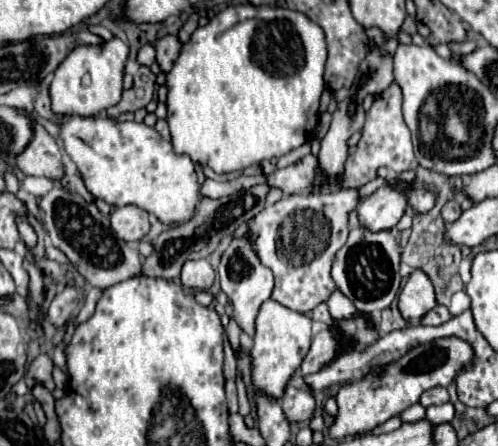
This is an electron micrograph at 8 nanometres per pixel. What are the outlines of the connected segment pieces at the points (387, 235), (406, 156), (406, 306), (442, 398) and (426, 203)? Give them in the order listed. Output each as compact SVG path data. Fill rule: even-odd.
M354 226L346 244L336 252L332 262L332 278L336 286L354 302L360 312L378 314L390 306L400 290L400 250L390 230L370 232L368 228Z
M392 82L382 94L374 98L372 108L366 112L366 122L362 126L362 136L356 146L356 154L348 156L344 164L344 182L342 188L360 188L362 184L376 178L376 170L380 166L394 168L394 172L402 174L406 170L414 170L418 166L412 142L410 142L410 130L404 124L402 118L402 92L396 82Z
M414 270L398 296L398 308L406 320L420 320L432 306L436 306L434 286L422 270Z
M436 386L436 388L430 388L428 392L424 392L424 394L422 394L420 404L422 404L424 408L428 408L430 404L444 404L444 402L448 402L448 400L450 400L450 396L448 396L446 388Z
M412 188L410 196L408 196L408 204L414 212L428 212L434 206L434 200L436 200L434 192L418 190L418 188Z

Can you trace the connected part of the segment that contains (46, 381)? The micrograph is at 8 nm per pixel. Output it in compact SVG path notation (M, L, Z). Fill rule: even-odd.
M40 354L40 356L32 362L32 366L30 366L30 374L32 374L32 378L38 380L38 382L42 382L48 390L54 388L52 366L54 366L54 364L52 364L52 360L50 360L46 354Z

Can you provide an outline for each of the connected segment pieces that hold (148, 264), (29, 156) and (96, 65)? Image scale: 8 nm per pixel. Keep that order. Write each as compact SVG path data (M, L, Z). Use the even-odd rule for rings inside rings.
M260 184L260 186L252 186L250 190L242 190L232 196L224 196L224 198L214 198L214 200L202 198L200 212L192 220L188 220L176 228L168 228L154 240L156 252L144 260L142 274L152 276L152 278L164 278L164 280L172 280L172 278L180 276L180 266L186 260L206 258L208 254L212 254L216 250L216 246L220 244L222 238L232 236L244 222L254 218L264 208L268 190L270 190L268 184Z
M30 114L32 120L32 140L24 148L22 154L16 156L18 168L28 176L44 176L50 180L58 180L64 176L64 168L60 162L60 146L46 132L36 114Z
M110 40L104 46L78 46L58 66L50 84L52 112L66 116L98 116L102 110L120 102L122 76L128 58L128 44L122 40Z

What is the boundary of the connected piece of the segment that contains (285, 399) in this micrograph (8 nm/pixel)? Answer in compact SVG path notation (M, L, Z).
M286 386L280 404L288 422L306 422L314 414L314 396L308 390L296 390L294 386Z

